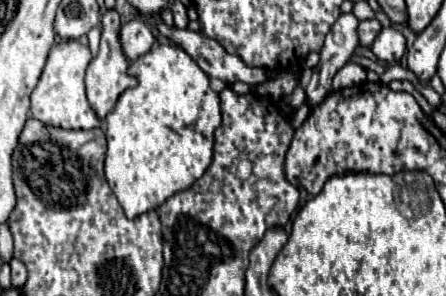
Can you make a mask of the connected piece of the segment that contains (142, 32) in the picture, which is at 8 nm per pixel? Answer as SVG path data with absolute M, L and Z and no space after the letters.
M130 20L122 26L122 48L126 48L126 56L130 56L132 62L146 54L152 44L152 30L148 24L142 24L142 20Z

